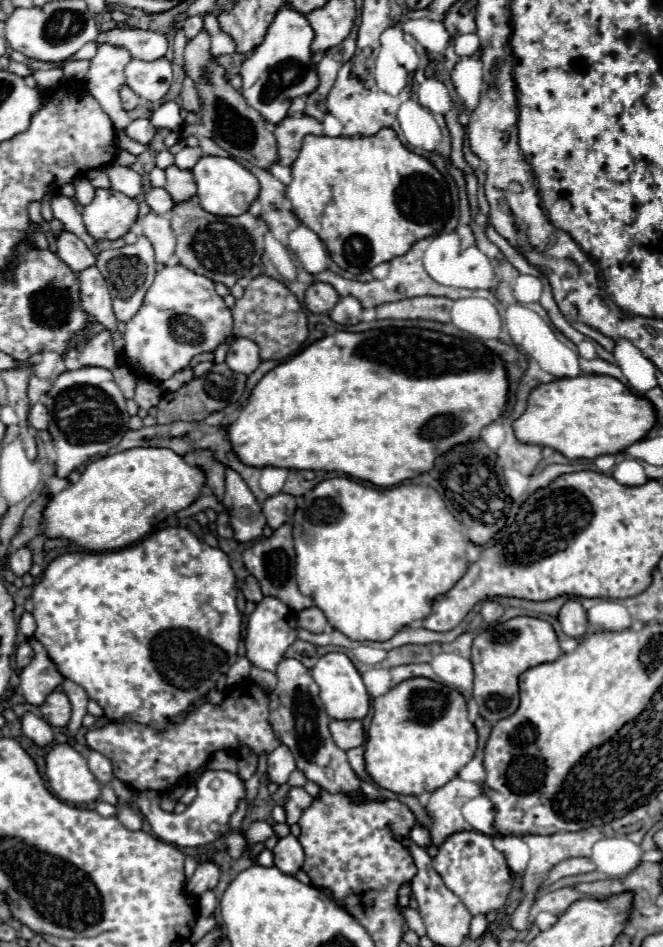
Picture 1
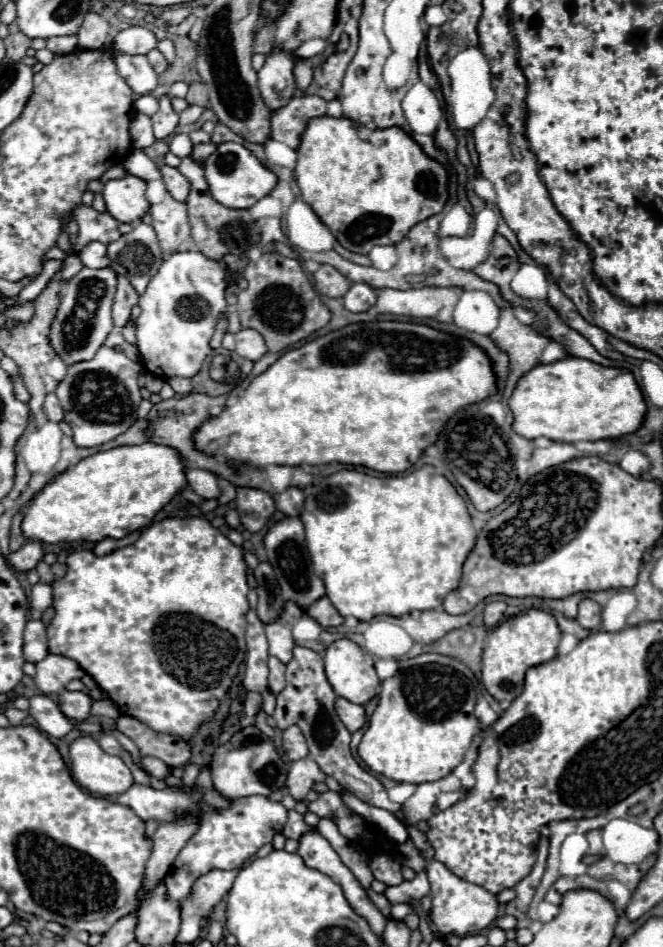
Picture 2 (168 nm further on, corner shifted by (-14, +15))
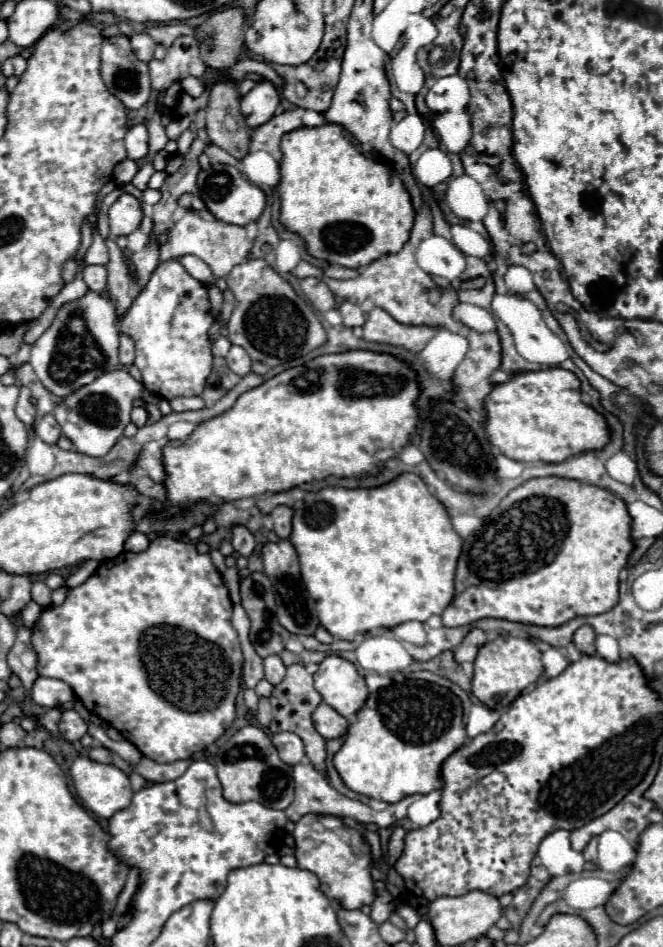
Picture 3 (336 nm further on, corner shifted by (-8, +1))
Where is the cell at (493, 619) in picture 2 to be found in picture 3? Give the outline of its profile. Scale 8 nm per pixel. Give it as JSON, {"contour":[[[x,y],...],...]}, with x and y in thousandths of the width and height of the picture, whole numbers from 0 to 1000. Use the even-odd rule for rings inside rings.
{"contour":[[[715,662],[697,677],[697,683],[685,687],[685,694],[691,700],[700,700],[700,698],[715,698],[718,692],[721,692],[721,685],[736,677],[733,668],[724,666],[721,662]]]}

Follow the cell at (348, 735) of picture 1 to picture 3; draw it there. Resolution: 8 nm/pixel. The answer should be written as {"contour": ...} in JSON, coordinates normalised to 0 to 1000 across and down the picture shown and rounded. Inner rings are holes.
{"contour":[[[483,742],[480,744],[480,749],[474,751],[471,759],[474,759],[477,772],[486,778],[492,778],[492,780],[510,780],[525,770],[525,761],[516,755],[510,755],[501,747],[495,747],[492,742]]]}

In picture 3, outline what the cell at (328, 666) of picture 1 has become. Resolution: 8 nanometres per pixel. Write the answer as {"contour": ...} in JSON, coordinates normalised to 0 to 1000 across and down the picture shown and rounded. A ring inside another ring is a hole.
{"contour":[[[495,692],[474,711],[474,725],[489,742],[507,749],[516,757],[531,757],[543,751],[555,736],[549,715],[537,709],[534,700],[510,692]]]}

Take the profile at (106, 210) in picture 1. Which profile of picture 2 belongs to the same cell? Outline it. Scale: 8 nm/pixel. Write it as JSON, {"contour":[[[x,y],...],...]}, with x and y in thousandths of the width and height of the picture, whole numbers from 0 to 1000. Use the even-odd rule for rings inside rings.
{"contour":[[[193,185],[187,189],[172,189],[157,195],[157,212],[163,225],[181,235],[199,235],[220,227],[226,214],[220,210],[220,191]]]}

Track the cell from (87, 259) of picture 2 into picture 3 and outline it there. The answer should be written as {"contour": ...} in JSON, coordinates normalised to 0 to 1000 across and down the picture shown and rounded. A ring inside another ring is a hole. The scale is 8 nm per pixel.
{"contour":[[[133,280],[127,284],[127,297],[133,305],[139,307],[157,307],[160,305],[160,282],[157,280]]]}

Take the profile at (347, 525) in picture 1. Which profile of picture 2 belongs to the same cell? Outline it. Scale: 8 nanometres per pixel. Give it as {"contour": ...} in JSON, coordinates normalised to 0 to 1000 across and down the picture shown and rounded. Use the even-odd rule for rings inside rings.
{"contour":[[[637,491],[630,495],[618,495],[609,499],[585,502],[585,504],[561,504],[534,495],[516,495],[492,506],[483,506],[480,510],[462,516],[462,531],[452,542],[452,548],[462,556],[462,578],[468,582],[471,599],[474,599],[474,605],[480,605],[480,609],[486,609],[492,618],[492,630],[501,635],[501,639],[510,643],[516,652],[531,649],[543,656],[558,656],[567,649],[606,652],[621,645],[643,645],[643,643],[658,643],[661,639],[667,639],[670,630],[691,620],[700,590],[706,588],[709,580],[715,580],[715,567],[718,567],[718,559],[712,556],[712,548],[709,548],[700,527],[688,521],[682,510],[670,502],[658,499],[652,491]]]}

